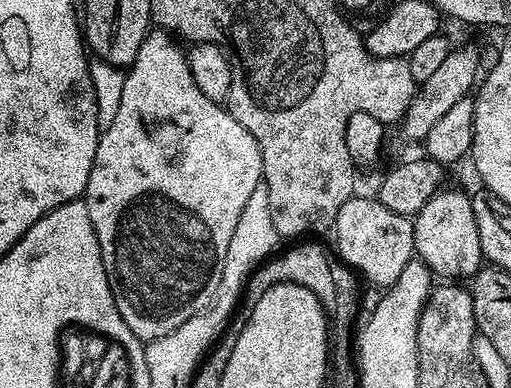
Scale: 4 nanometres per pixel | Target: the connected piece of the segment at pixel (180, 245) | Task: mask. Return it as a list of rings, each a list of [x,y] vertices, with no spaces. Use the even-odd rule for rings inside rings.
[[[151,31],[147,33],[144,43],[140,43],[140,51],[136,55],[136,59],[125,70],[126,78],[124,79],[124,92],[122,92],[120,98],[120,111],[116,111],[116,119],[112,119],[112,127],[101,130],[98,146],[96,147],[96,159],[92,163],[92,171],[88,175],[88,183],[86,184],[84,194],[88,215],[92,219],[92,227],[96,231],[96,239],[100,243],[100,255],[104,259],[104,271],[108,275],[108,283],[112,287],[112,295],[116,299],[116,307],[120,311],[124,323],[128,323],[128,327],[132,327],[132,331],[139,335],[161,335],[176,331],[176,327],[180,327],[180,323],[184,323],[184,319],[192,319],[192,315],[196,315],[201,309],[209,305],[210,300],[216,295],[216,287],[220,287],[220,279],[224,271],[224,259],[228,255],[228,239],[232,239],[232,231],[236,231],[236,223],[240,219],[240,211],[244,211],[244,203],[248,203],[252,191],[256,191],[256,187],[262,184],[262,156],[260,155],[260,147],[256,143],[256,139],[252,139],[252,135],[248,135],[248,131],[244,131],[244,127],[240,127],[240,123],[236,123],[236,119],[232,119],[229,109],[223,107],[217,101],[208,99],[208,95],[204,95],[204,91],[200,91],[200,87],[196,87],[196,79],[192,79],[192,71],[188,67],[186,53],[177,43],[179,44],[166,31]]]

